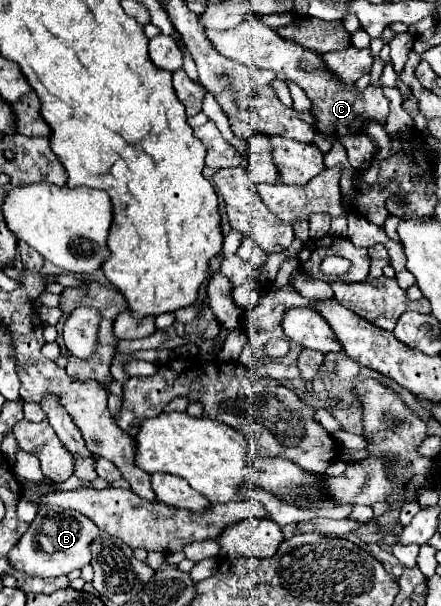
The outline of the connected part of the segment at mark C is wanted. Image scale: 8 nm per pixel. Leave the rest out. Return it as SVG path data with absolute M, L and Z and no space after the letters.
M247 19L235 29L227 29L227 31L205 29L205 33L209 41L215 45L215 49L223 53L227 59L239 61L243 65L253 65L259 69L271 69L283 79L295 81L307 93L311 101L311 115L315 119L315 129L323 137L341 139L347 135L355 135L363 131L371 119L385 127L389 115L389 101L383 95L383 87L369 85L359 95L357 85L351 87L343 85L343 81L339 81L339 77L335 77L335 73L327 69L321 53L295 45L295 41L287 41L285 37L277 35L275 29L267 27L263 21Z

